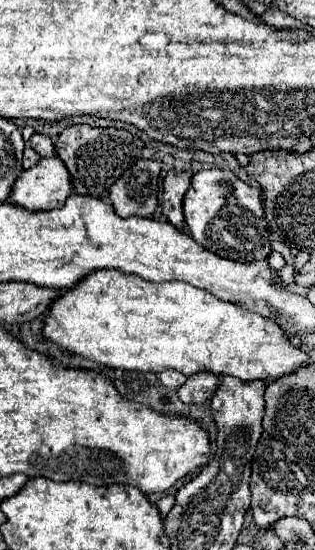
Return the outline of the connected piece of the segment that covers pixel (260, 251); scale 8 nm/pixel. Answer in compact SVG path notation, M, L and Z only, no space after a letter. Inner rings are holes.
M213 167L197 171L183 199L183 213L191 237L223 259L251 263L265 261L271 253L261 191L243 183L227 169Z

